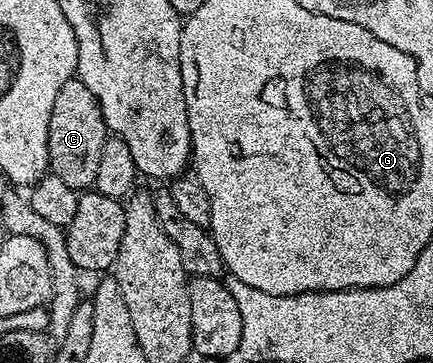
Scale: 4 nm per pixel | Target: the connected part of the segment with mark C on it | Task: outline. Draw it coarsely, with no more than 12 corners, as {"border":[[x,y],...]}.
{"border":[[76,77],[47,127],[48,172],[67,187],[95,183],[103,111]]}

